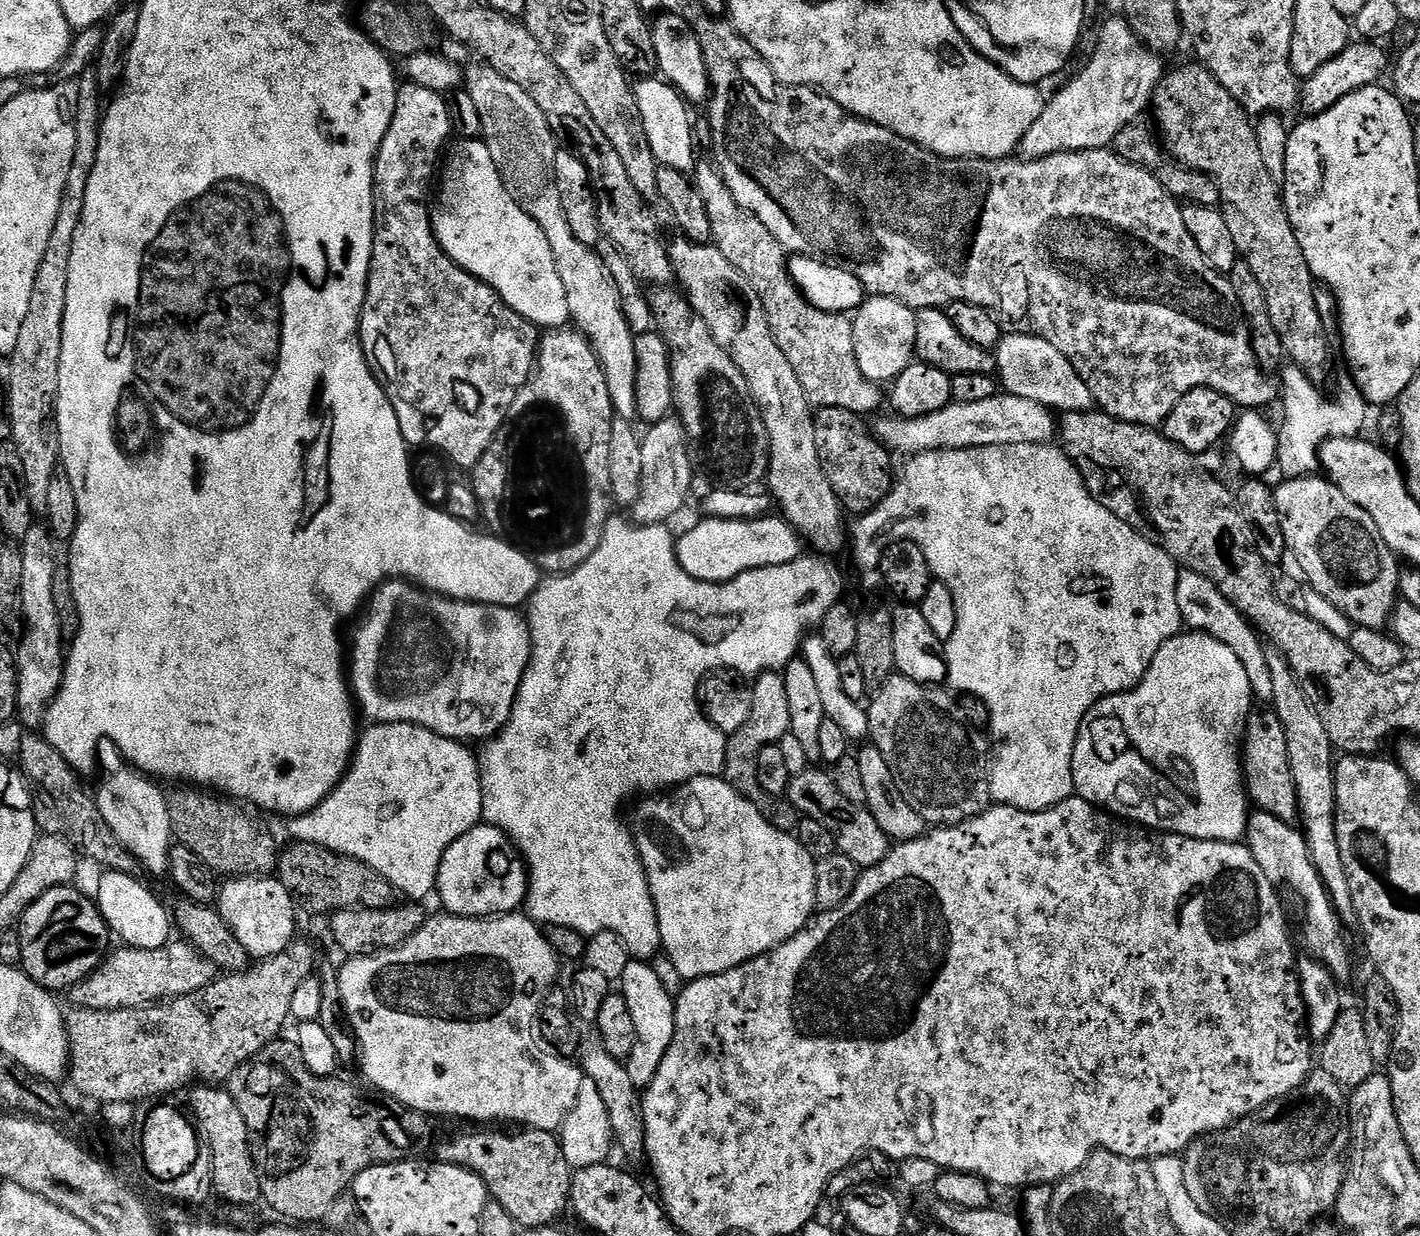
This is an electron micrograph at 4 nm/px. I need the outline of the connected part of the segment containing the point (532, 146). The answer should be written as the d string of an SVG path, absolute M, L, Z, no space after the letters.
M475 62L466 68L466 91L474 100L478 117L481 118L481 133L485 146L490 150L490 158L494 158L494 166L498 166L498 174L504 180L504 189L512 198L530 214L534 222L546 234L546 242L550 242L550 250L554 250L554 262L558 266L558 278L562 278L562 286L566 286L566 302L571 323L588 337L592 349L600 360L602 370L606 374L606 386L610 390L612 411L619 419L629 422L637 419L636 414L636 351L630 326L622 314L622 302L618 298L618 290L614 286L614 278L606 270L600 255L588 248L574 234L570 234L570 226L566 222L566 214L562 210L562 198L558 198L558 186L554 174L554 158L558 151L558 138L550 130L542 110L534 103L534 98L522 90L522 86L514 86L510 78L498 74L489 64Z

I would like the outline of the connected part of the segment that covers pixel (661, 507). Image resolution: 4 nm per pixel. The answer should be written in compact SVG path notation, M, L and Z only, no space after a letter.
M669 418L651 425L647 429L648 433L643 433L640 441L640 449L642 450L641 478L640 489L636 501L630 506L632 512L631 519L637 525L641 524L663 524L669 523L675 512L680 512L684 508L684 503L688 500L688 491L692 488L692 460L688 457L688 448L684 428L681 427L679 419Z

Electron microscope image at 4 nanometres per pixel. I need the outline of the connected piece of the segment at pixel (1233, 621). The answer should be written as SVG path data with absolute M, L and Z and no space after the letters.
M1181 571L1176 577L1176 593L1178 594L1178 610L1181 621L1193 632L1205 632L1207 636L1218 638L1222 646L1230 646L1246 669L1246 678L1250 678L1252 695L1257 701L1271 701L1273 679L1270 678L1270 667L1267 666L1265 643L1261 640L1255 628L1248 623L1248 619L1237 610L1232 603L1206 578L1197 572Z

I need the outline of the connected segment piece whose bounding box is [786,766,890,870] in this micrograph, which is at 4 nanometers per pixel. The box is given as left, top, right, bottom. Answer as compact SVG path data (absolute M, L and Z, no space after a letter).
M809 766L804 772L793 776L788 784L786 799L789 804L794 805L801 817L808 819L809 816L814 823L821 824L832 835L832 840L836 843L835 851L850 858L850 862L854 862L857 868L873 868L888 856L890 841L882 826L874 822L874 814L870 814L865 805L855 804L844 798L827 771L819 772L816 766Z

